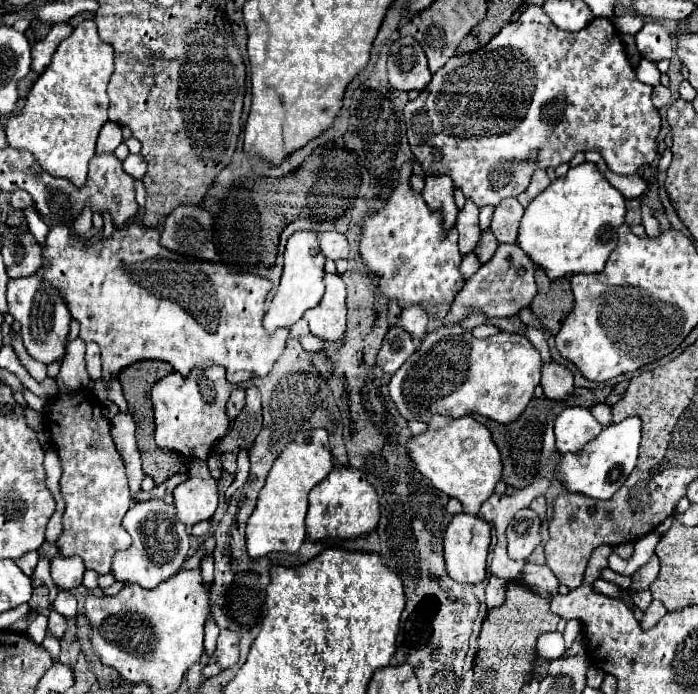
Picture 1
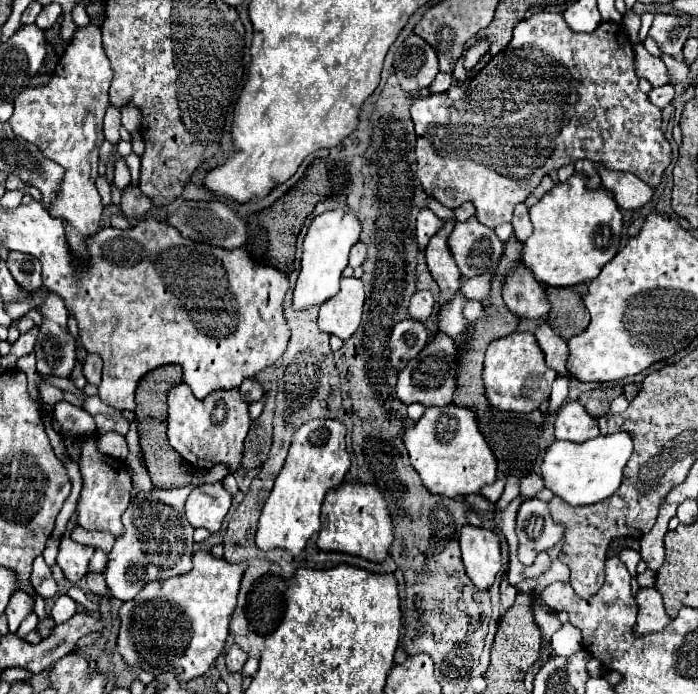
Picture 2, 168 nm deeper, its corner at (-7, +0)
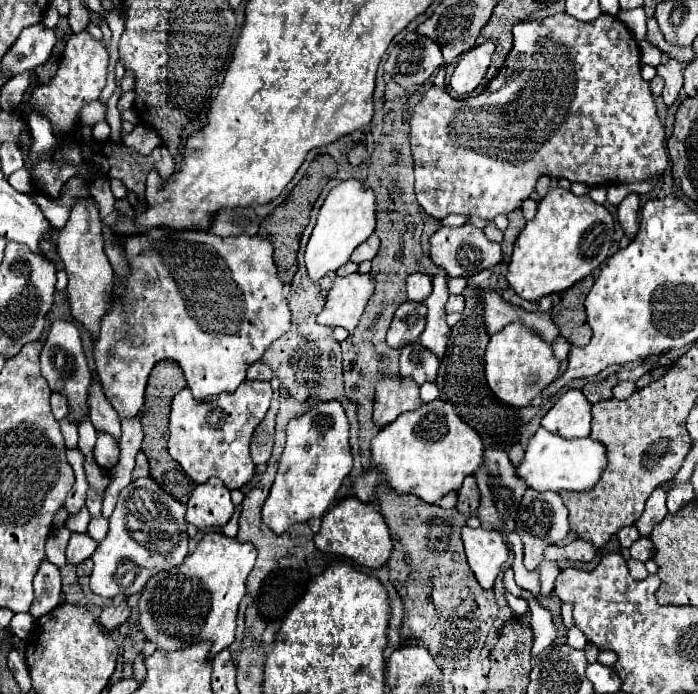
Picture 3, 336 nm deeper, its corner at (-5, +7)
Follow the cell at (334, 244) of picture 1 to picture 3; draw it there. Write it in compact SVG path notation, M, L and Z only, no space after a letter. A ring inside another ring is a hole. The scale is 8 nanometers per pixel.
M372 234L364 244L360 244L354 254L352 254L352 262L360 264L364 260L372 260L380 250L380 238L376 238L376 234Z

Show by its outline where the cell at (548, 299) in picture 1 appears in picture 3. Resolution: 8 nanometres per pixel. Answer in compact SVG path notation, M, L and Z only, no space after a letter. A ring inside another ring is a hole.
M586 276L584 280L576 282L572 288L552 294L552 320L556 322L560 334L574 346L586 346L592 338L592 330L586 322L584 312L584 298L588 296L594 284L594 276Z

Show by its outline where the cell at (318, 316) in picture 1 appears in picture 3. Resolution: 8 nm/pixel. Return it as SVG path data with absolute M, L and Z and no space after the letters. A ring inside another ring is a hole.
M356 272L344 278L336 278L328 294L328 302L318 316L318 322L334 328L342 326L352 332L358 326L360 316L364 314L372 294L374 282L370 274Z

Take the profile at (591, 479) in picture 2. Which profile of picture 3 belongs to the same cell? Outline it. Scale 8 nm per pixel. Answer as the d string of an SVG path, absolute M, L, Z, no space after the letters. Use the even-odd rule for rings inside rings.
M538 428L536 434L530 436L524 458L516 468L516 476L522 478L528 488L538 492L588 490L600 480L604 468L606 468L606 448L600 442L594 442L592 438L562 438L544 428Z

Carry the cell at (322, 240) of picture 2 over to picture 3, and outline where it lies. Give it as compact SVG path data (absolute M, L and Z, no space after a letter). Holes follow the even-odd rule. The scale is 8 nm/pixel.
M348 178L334 186L326 196L312 236L306 246L306 268L312 282L318 282L326 274L334 274L340 266L350 260L350 254L362 244L376 228L376 196L364 180Z

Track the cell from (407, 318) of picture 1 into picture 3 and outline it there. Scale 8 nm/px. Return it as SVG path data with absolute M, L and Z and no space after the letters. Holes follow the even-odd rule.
M414 272L408 276L406 288L408 288L408 300L424 302L424 298L428 298L428 294L432 292L432 276L426 272Z

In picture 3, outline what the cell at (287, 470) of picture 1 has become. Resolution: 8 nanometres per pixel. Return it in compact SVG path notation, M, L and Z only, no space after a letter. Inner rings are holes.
M338 400L322 402L286 426L286 448L282 452L276 480L262 508L264 522L276 534L282 534L296 522L324 516L324 512L336 502L342 480L352 470L348 428L348 418Z

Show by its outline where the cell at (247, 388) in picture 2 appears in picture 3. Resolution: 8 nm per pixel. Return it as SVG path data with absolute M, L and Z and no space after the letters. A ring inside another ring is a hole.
M256 362L248 368L248 380L266 380L270 382L274 378L274 372L264 362Z

